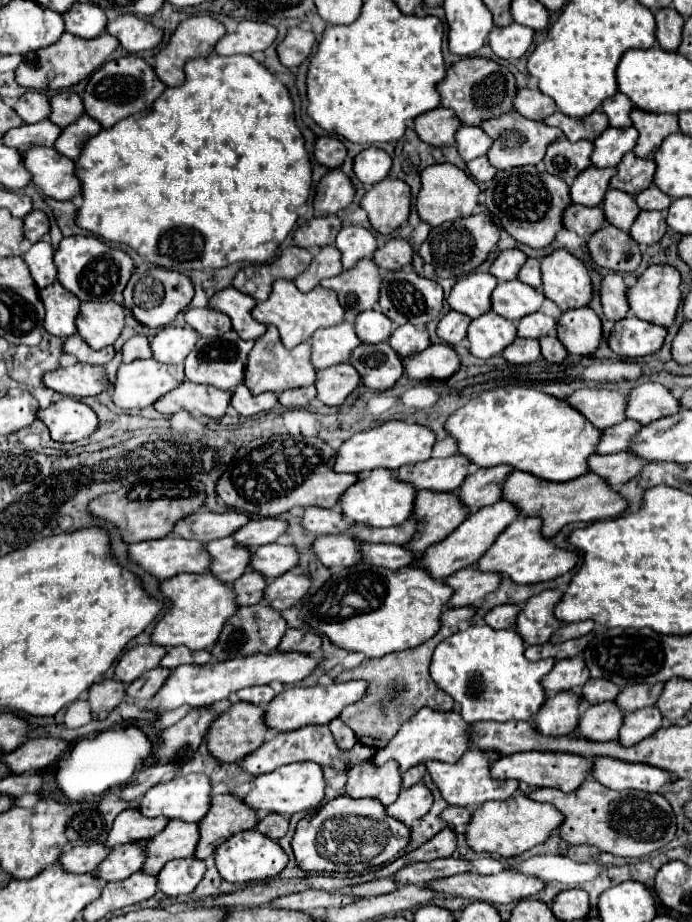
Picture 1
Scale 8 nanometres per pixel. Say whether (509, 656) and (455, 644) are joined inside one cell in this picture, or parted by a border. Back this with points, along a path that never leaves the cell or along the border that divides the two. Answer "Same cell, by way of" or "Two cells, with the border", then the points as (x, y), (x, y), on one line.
Same cell, by way of (482, 661)

